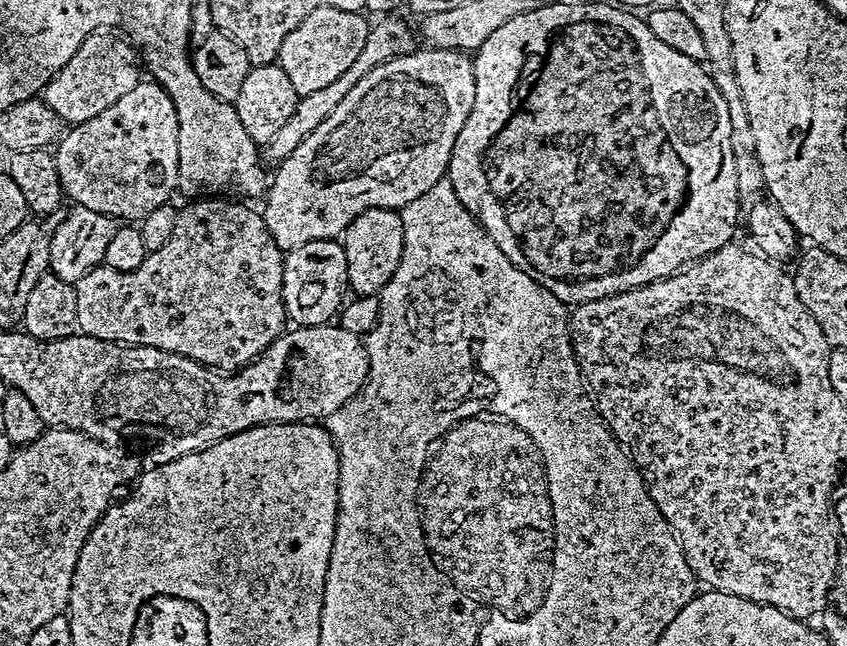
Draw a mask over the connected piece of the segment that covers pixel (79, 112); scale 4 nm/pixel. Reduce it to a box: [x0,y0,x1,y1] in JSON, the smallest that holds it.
[43,35,142,126]

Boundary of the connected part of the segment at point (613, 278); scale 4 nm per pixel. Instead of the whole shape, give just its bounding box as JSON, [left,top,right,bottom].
[446,4,738,306]

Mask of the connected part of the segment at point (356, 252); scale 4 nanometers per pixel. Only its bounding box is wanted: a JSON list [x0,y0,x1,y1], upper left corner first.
[342,208,404,296]

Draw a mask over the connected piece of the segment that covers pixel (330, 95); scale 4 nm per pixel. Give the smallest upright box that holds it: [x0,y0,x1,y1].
[266,18,418,162]

